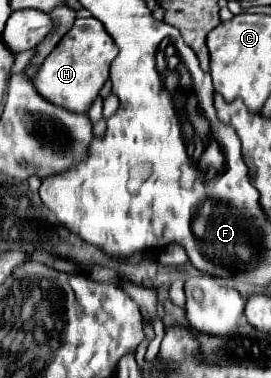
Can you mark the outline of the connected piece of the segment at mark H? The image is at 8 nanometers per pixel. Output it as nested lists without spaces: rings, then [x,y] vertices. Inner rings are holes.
[[[76,19],[70,31],[60,39],[56,49],[40,66],[33,84],[43,97],[54,105],[62,105],[72,113],[88,113],[90,105],[98,97],[98,91],[108,79],[108,69],[116,53],[118,49],[112,37],[98,19]]]

